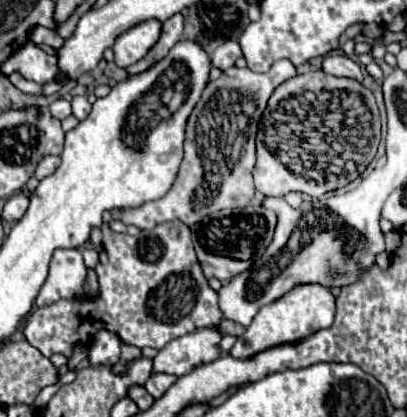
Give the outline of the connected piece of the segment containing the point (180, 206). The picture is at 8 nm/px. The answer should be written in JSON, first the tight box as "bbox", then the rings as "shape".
{"bbox":[112,60,296,230],"shape":[[[278,60],[264,74],[238,66],[222,72],[218,80],[204,88],[202,98],[188,118],[184,160],[174,188],[162,200],[154,200],[150,204],[142,204],[142,208],[126,212],[112,212],[112,216],[124,224],[138,226],[140,230],[152,230],[170,220],[180,220],[186,226],[194,226],[212,212],[246,208],[256,194],[252,170],[256,164],[256,130],[262,112],[266,110],[272,92],[292,76],[296,76],[296,68],[290,64],[290,60]]]}

